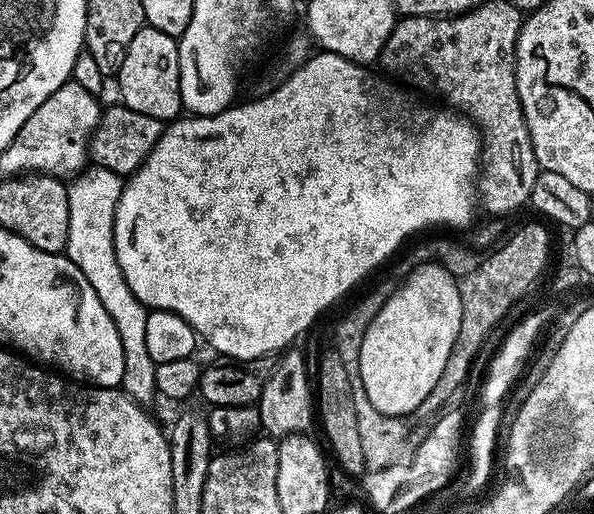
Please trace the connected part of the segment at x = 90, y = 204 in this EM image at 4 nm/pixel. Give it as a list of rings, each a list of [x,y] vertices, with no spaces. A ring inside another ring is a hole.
[[[89,166],[84,169],[68,185],[69,189],[69,226],[64,255],[68,256],[79,270],[83,270],[83,278],[91,282],[91,290],[99,294],[99,302],[103,302],[103,310],[111,314],[111,322],[115,322],[115,330],[119,330],[119,340],[123,342],[123,382],[121,388],[132,396],[138,404],[149,406],[157,396],[155,386],[155,363],[146,347],[146,325],[149,312],[145,305],[131,294],[131,286],[127,286],[127,278],[123,278],[123,270],[119,268],[115,254],[115,210],[125,189],[125,180],[106,168]]]

